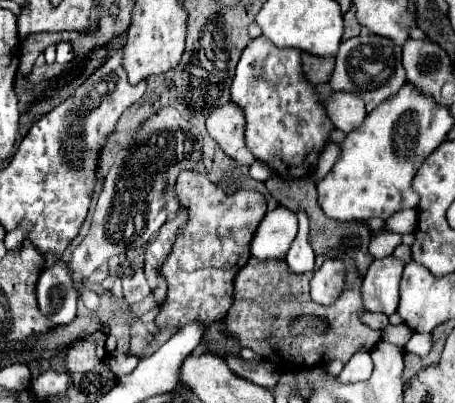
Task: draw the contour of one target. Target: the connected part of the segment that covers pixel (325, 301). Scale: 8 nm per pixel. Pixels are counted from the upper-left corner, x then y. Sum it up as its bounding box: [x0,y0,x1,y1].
[312,259,344,305]

